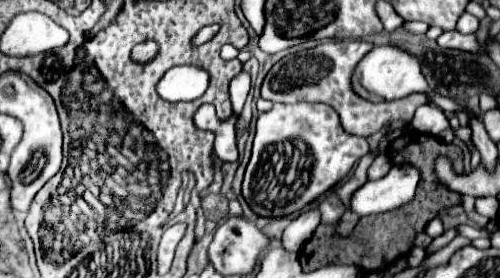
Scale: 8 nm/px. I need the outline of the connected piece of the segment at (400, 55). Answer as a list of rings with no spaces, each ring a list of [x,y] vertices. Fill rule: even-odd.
[[[376,46],[372,48],[356,66],[356,70],[352,72],[352,88],[354,92],[368,100],[368,102],[390,102],[390,100],[400,100],[404,96],[410,96],[414,92],[424,92],[432,96],[432,102],[444,110],[444,112],[458,112],[464,110],[464,106],[460,106],[454,100],[448,100],[436,92],[432,92],[422,76],[420,64],[416,62],[416,58],[396,46]]]

